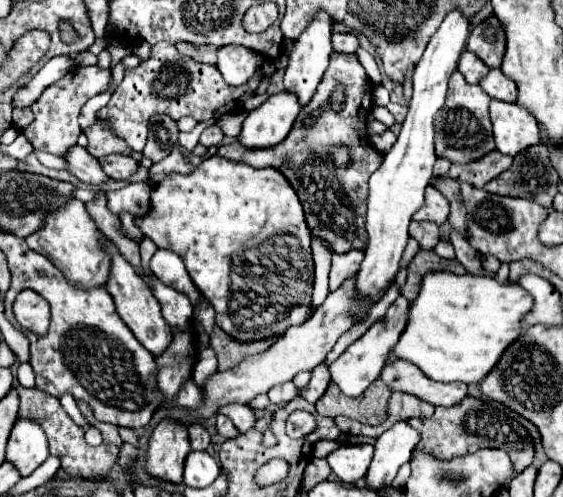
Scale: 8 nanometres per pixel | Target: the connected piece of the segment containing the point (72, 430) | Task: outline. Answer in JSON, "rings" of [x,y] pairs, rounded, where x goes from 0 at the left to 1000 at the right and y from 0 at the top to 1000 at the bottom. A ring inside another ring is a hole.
{"rings":[[[32,779],[32,795],[36,795],[36,839],[39,843],[60,843],[71,851],[71,859],[78,863],[82,879],[85,879],[85,899],[89,899],[89,915],[107,924],[107,940],[124,956],[124,960],[160,960],[171,952],[185,952],[192,948],[210,920],[210,899],[206,895],[181,895],[181,899],[167,899],[156,895],[149,887],[149,863],[139,859],[124,835],[110,823],[107,807],[92,795],[82,795],[82,787],[71,787],[64,779],[46,783],[46,779]]]}

